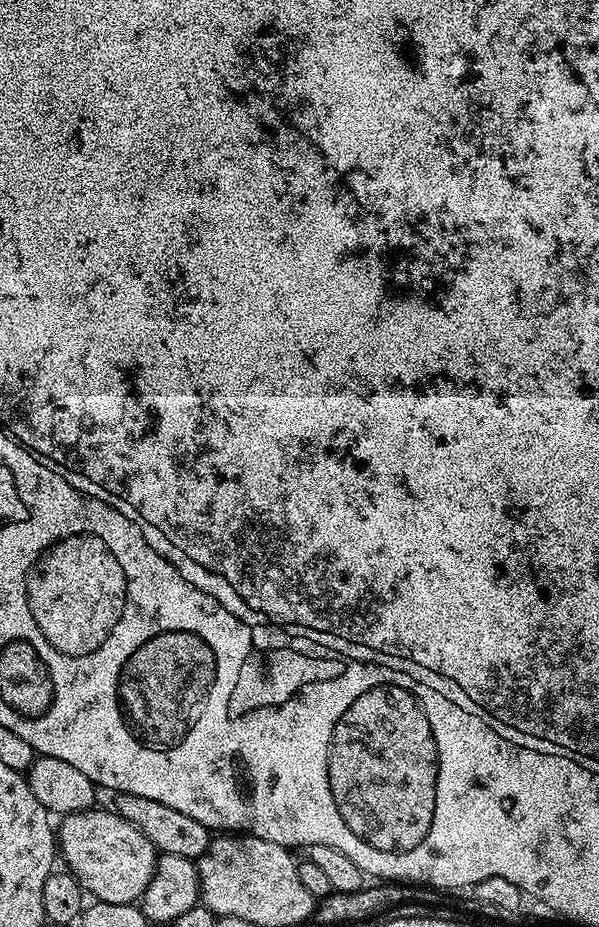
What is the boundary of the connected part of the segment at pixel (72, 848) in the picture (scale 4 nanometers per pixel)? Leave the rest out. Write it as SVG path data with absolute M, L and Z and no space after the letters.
M93 806L86 812L75 812L63 817L58 824L58 852L65 860L67 871L71 872L80 882L81 888L93 901L118 902L119 904L136 904L141 894L150 886L156 869L156 847L126 818L122 818L115 810L103 812L100 806Z

